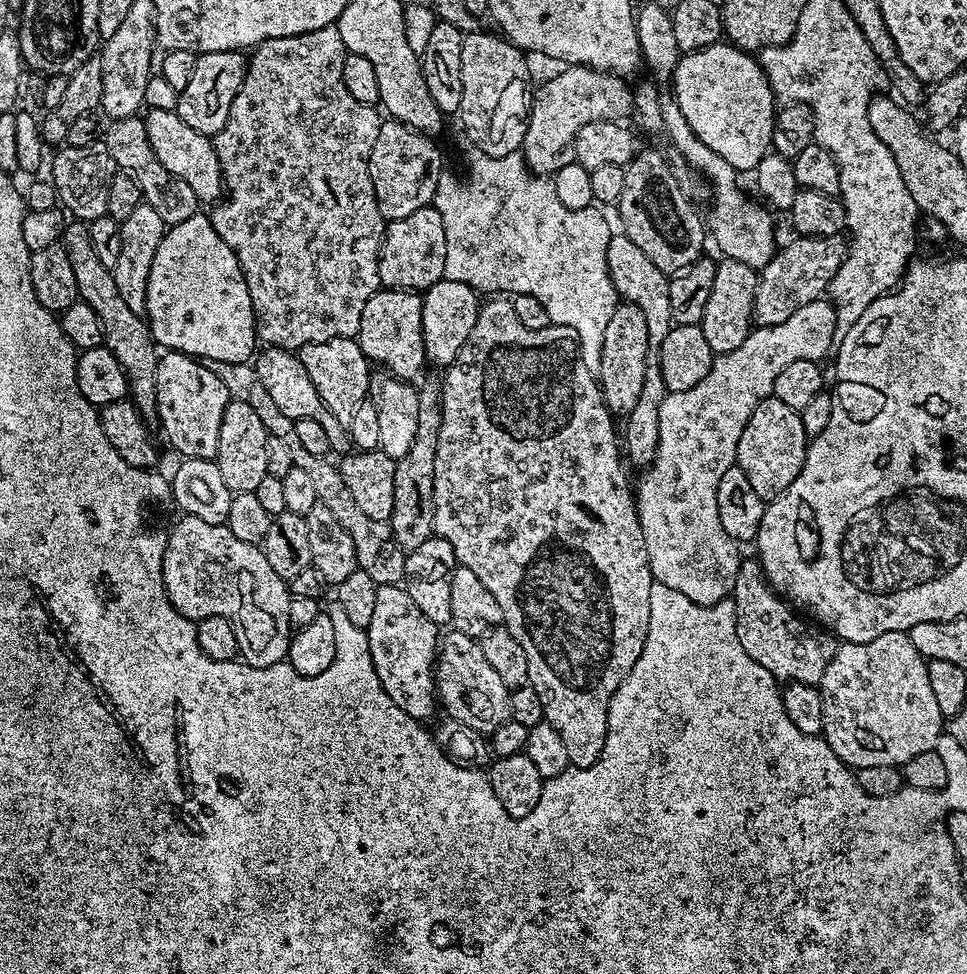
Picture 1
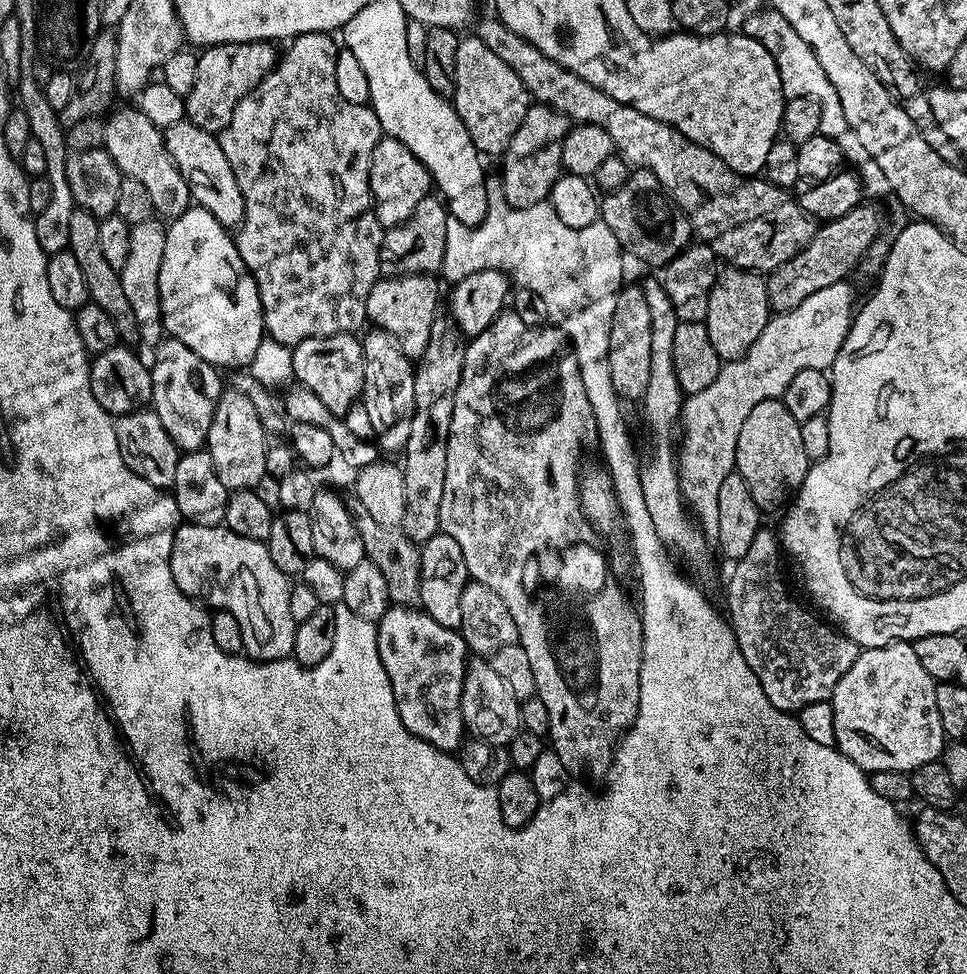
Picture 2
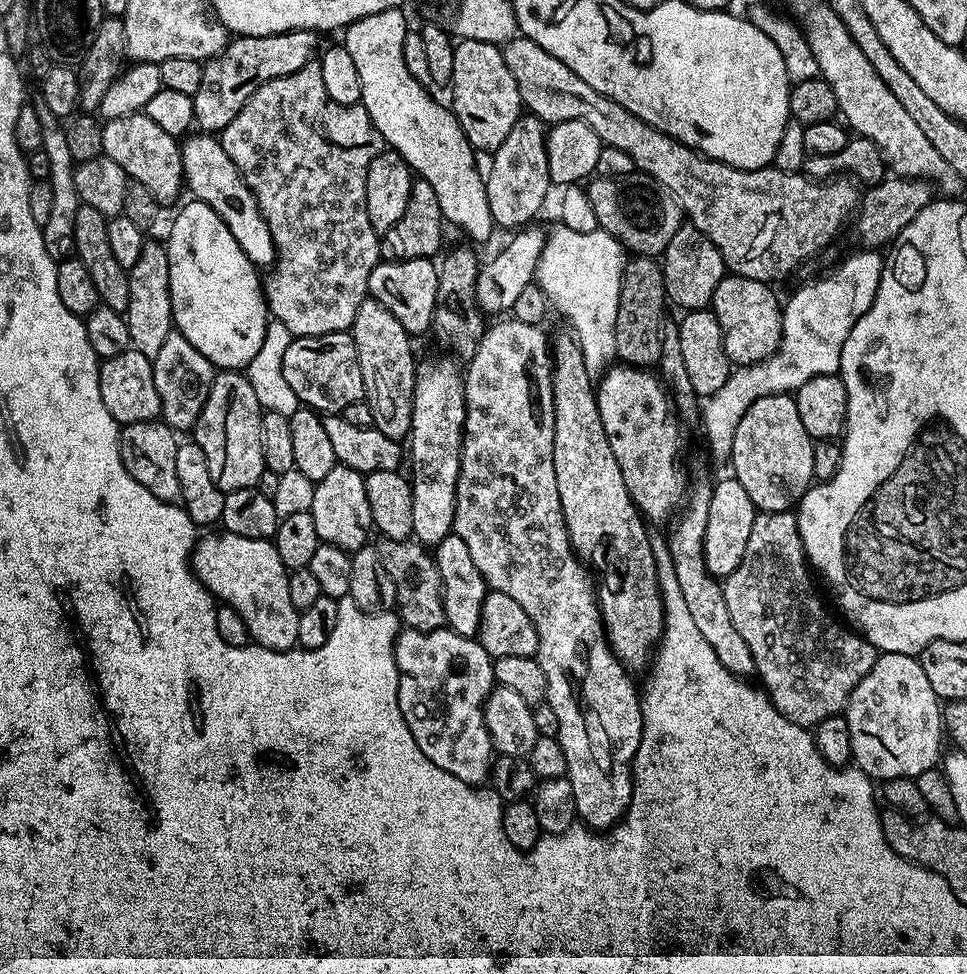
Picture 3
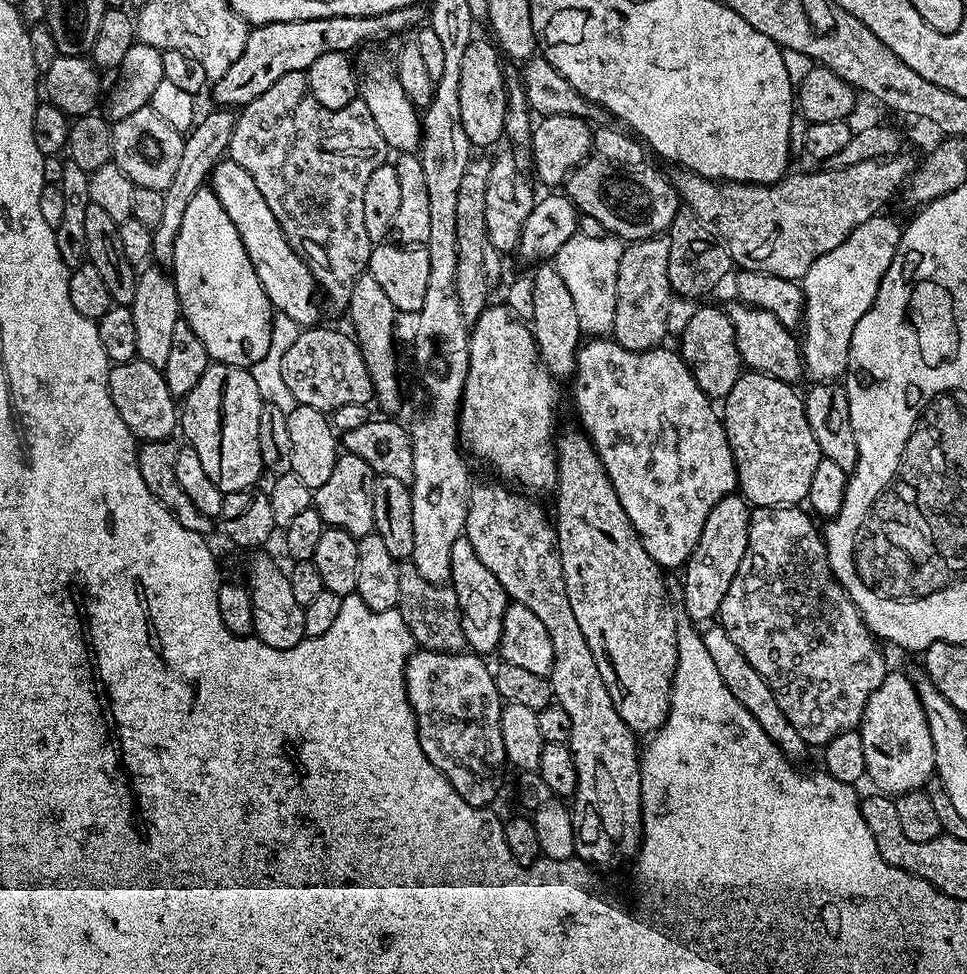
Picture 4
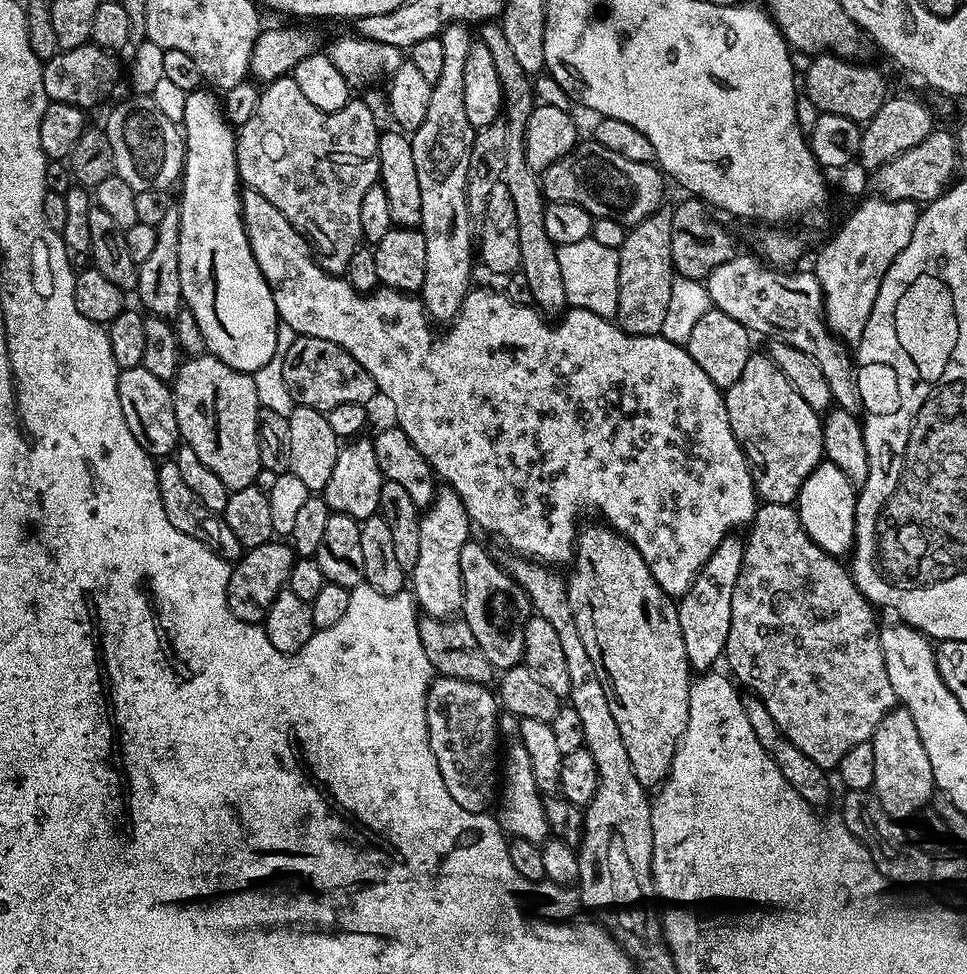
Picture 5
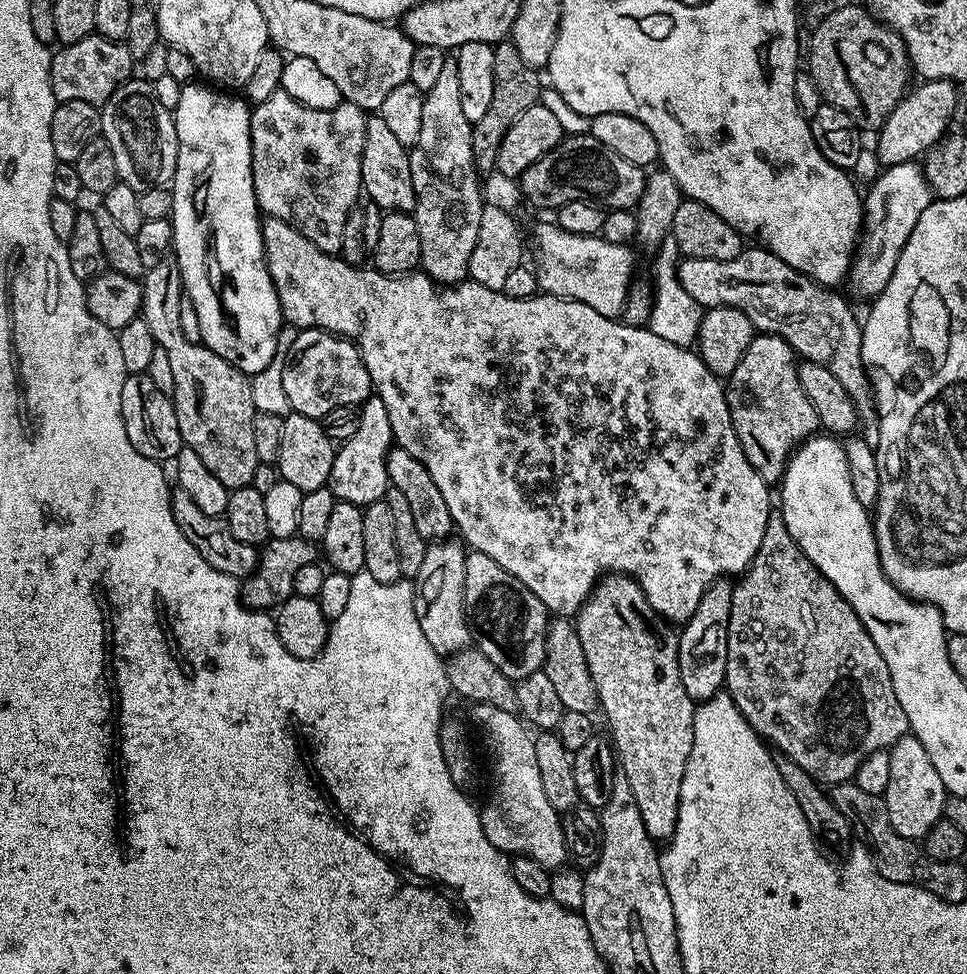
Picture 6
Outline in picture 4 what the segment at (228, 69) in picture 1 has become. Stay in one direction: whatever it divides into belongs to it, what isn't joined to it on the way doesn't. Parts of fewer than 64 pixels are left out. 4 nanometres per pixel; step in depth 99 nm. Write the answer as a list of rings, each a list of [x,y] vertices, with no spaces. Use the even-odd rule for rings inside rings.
[[[414,2],[410,6],[390,10],[380,16],[331,16],[253,27],[238,62],[234,62],[234,66],[230,66],[230,70],[226,70],[222,78],[215,80],[210,93],[217,100],[217,105],[229,110],[239,109],[258,98],[258,94],[266,94],[266,90],[270,90],[270,86],[274,86],[278,78],[295,72],[307,73],[314,58],[322,58],[322,54],[351,53],[351,48],[360,48],[370,40],[384,40],[387,36],[396,36],[399,32],[406,31],[407,28],[415,29],[421,20],[422,8],[420,12],[419,3]]]

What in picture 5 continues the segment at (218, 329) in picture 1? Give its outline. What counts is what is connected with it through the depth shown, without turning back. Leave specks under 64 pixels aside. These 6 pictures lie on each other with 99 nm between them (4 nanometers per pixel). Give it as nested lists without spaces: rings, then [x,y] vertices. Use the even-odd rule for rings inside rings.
[[[197,90],[187,93],[185,98],[185,116],[182,123],[182,135],[184,138],[184,166],[182,169],[182,179],[179,181],[180,196],[178,192],[178,207],[180,209],[180,245],[178,246],[178,270],[182,278],[182,294],[184,295],[184,304],[198,318],[198,330],[202,330],[205,349],[209,353],[218,354],[226,366],[230,366],[239,372],[249,374],[256,373],[260,367],[266,366],[270,358],[274,356],[275,334],[278,317],[274,298],[272,297],[272,287],[266,282],[262,270],[258,270],[258,262],[254,262],[254,254],[250,250],[248,235],[244,229],[244,214],[242,211],[242,181],[238,174],[236,165],[236,138],[237,133],[233,125],[229,124],[228,119],[224,116],[224,110],[219,99],[216,100],[211,96],[211,91]]]

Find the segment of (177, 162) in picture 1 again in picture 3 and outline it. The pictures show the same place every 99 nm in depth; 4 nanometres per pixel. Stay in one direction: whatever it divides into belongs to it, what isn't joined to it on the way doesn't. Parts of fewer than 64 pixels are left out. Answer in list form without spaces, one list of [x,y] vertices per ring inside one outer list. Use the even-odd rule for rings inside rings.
[[[212,134],[195,135],[189,135],[180,144],[180,157],[184,163],[184,182],[187,191],[192,191],[191,195],[195,199],[210,206],[214,214],[218,214],[218,218],[226,222],[230,234],[234,234],[234,242],[242,246],[246,258],[250,258],[250,262],[256,265],[257,269],[267,269],[276,263],[276,247],[272,241],[270,226],[266,226],[266,222],[260,217],[254,194],[246,186],[234,162],[230,162],[230,154],[222,150],[219,139]]]

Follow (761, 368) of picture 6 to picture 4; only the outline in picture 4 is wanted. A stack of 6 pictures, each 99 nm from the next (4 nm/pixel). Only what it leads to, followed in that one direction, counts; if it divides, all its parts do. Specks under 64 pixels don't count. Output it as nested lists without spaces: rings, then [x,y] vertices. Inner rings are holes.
[[[741,371],[734,390],[722,401],[724,430],[736,463],[739,495],[752,508],[790,508],[807,501],[814,470],[822,459],[818,438],[806,422],[804,397],[777,376]]]

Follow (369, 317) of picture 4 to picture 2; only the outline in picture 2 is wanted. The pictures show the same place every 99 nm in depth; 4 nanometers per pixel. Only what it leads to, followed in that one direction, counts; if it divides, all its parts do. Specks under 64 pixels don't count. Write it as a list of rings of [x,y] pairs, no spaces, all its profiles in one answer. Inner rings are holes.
[[[372,330],[368,337],[363,337],[364,346],[364,391],[362,403],[370,417],[370,423],[376,431],[375,439],[385,453],[399,453],[406,446],[410,438],[410,422],[414,418],[414,374],[416,373],[413,361],[406,355],[385,332]]]

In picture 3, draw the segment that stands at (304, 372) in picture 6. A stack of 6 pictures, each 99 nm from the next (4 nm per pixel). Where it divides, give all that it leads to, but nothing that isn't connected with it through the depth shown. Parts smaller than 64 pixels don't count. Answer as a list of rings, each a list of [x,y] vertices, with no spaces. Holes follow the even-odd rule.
[[[351,331],[293,338],[282,359],[282,375],[286,378],[287,385],[294,390],[300,404],[321,414],[340,414],[346,406],[364,400],[362,366],[358,366],[358,350]]]

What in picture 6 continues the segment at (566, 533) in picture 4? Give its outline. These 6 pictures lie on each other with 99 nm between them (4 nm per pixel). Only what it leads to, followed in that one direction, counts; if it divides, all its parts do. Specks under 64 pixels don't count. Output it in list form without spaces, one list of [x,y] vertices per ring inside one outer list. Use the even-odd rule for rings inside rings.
[[[604,574],[596,581],[592,587],[592,593],[586,598],[584,605],[580,607],[579,612],[574,617],[576,633],[582,642],[582,650],[586,654],[588,669],[592,675],[592,681],[596,687],[596,698],[599,707],[604,708],[604,716],[608,719],[608,728],[612,731],[610,743],[614,749],[614,755],[618,761],[619,771],[630,782],[630,790],[634,790],[634,802],[638,802],[638,810],[642,813],[642,822],[646,822],[646,830],[652,835],[653,841],[660,840],[671,841],[676,835],[676,823],[678,822],[678,802],[682,794],[682,774],[686,774],[686,762],[692,753],[694,746],[694,714],[696,713],[696,704],[686,694],[682,686],[682,678],[678,670],[678,646],[680,637],[677,629],[669,621],[665,620],[660,613],[650,606],[648,595],[642,590],[642,586],[633,577],[623,574]]]

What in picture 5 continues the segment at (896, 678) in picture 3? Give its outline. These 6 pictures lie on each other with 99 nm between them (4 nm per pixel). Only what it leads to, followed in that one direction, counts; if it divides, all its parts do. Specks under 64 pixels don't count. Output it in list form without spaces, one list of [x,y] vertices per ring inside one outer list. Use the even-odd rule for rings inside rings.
[[[897,706],[884,715],[870,742],[874,746],[872,788],[875,803],[880,804],[890,818],[907,822],[917,812],[929,807],[936,788],[930,758],[926,758],[926,746],[922,746],[922,738],[918,738],[918,726],[914,726],[914,718],[907,708]]]

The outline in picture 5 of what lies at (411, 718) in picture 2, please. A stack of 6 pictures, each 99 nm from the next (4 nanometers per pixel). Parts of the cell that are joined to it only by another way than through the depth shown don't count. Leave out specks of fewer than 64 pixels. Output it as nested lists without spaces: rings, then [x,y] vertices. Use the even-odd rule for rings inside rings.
[[[437,675],[428,688],[426,726],[430,750],[434,750],[434,758],[438,758],[438,770],[442,770],[442,782],[446,782],[450,798],[454,798],[462,810],[483,812],[491,800],[493,803],[497,799],[499,715],[498,696],[491,687],[466,682],[462,678]]]

